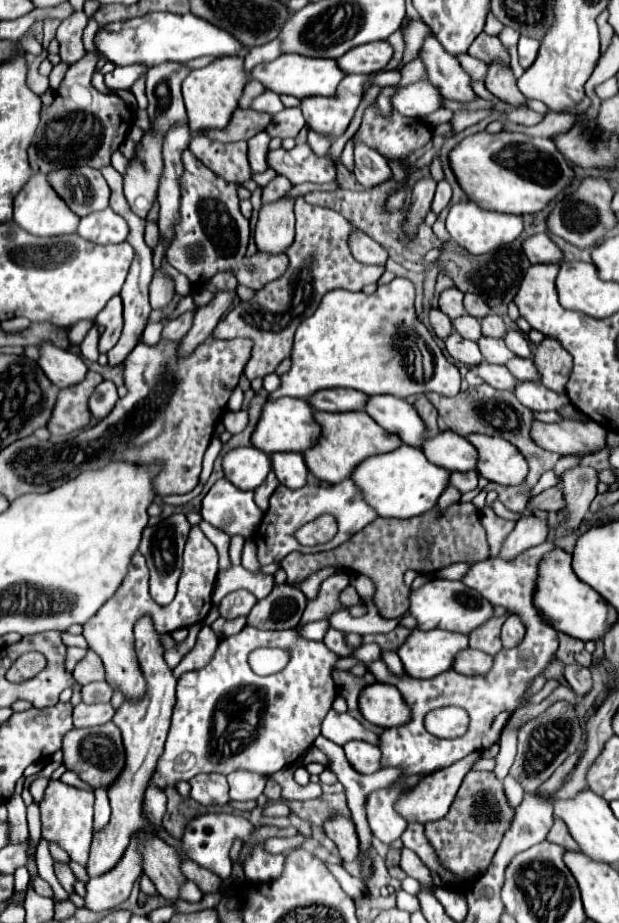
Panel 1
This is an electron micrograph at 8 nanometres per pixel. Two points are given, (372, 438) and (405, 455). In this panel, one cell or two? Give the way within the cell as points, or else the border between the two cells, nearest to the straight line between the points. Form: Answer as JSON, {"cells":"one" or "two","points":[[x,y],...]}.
{"cells":"two","points":[[351,478],[357,467],[368,458],[393,452],[400,448],[403,443]]}

